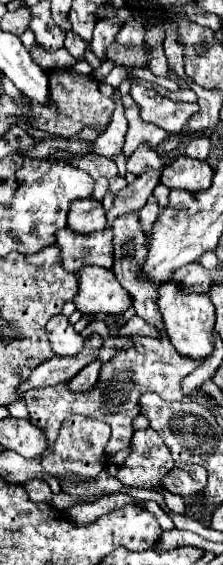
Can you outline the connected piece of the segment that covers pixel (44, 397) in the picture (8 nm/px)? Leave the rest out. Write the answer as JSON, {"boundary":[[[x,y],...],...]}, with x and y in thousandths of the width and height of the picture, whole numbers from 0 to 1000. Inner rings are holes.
{"boundary":[[[605,595],[605,616],[516,627],[516,634],[498,634],[489,641],[471,641],[453,648],[453,662],[444,662],[444,673],[417,690],[309,694],[300,687],[274,687],[265,697],[247,697],[238,687],[175,687],[175,690],[130,690],[103,704],[130,719],[139,747],[202,761],[220,789],[256,775],[256,765],[274,754],[265,743],[283,743],[318,733],[372,733],[372,736],[408,736],[408,740],[453,736],[507,758],[498,779],[471,793],[480,804],[507,804],[507,800],[561,796],[578,789],[596,758],[570,754],[570,747],[578,747],[578,729],[596,726],[596,715],[623,708],[623,701],[650,694],[704,694],[731,708],[767,708],[767,712],[812,708],[821,704],[812,673],[839,662],[857,662],[892,644],[901,641],[883,641],[883,637],[848,637],[830,630],[803,630],[749,598],[704,602],[704,598]],[[587,708],[596,708],[596,715],[578,715]]]}

